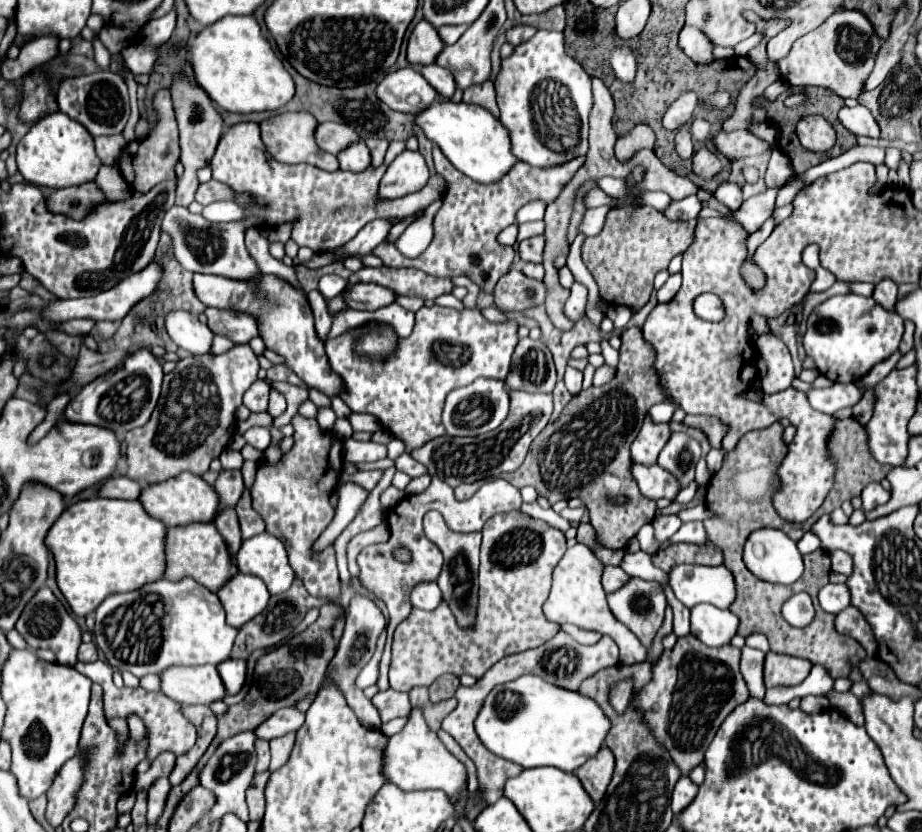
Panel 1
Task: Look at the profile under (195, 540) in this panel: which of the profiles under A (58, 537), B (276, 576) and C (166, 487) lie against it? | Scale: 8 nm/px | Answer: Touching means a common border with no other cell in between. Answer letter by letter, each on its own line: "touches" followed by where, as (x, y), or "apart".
A: touches (165, 552)
B: touches (236, 564)
C: touches (190, 523)

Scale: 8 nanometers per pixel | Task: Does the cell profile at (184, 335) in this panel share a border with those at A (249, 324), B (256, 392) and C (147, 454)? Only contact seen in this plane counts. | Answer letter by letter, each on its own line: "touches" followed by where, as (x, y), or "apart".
A: touches (210, 329)
B: apart
C: touches (199, 355)

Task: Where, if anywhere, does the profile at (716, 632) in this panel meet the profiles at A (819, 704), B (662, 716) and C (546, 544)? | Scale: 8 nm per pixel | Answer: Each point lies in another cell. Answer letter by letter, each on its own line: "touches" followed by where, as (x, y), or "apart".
A: apart
B: touches (705, 643)
C: apart

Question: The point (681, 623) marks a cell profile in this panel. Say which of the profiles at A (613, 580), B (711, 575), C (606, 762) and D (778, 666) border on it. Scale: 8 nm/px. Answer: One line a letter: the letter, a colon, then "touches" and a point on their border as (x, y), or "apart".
A: apart
B: touches (677, 598)
C: apart
D: apart

